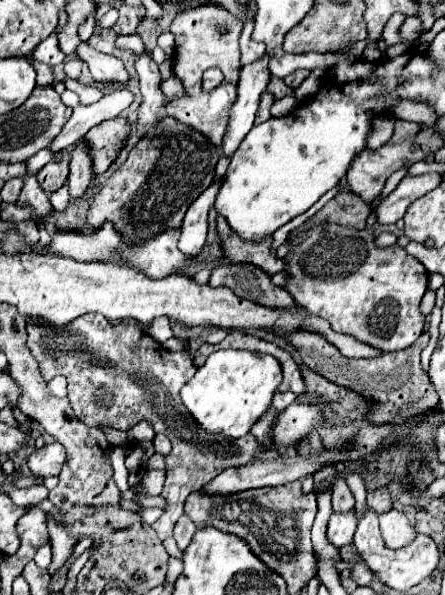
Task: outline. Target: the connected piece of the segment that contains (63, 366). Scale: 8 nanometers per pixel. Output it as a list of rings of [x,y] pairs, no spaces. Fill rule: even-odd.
[[[80,316],[78,320],[58,328],[28,322],[26,330],[28,348],[40,364],[42,378],[48,382],[54,376],[66,376],[68,400],[78,420],[90,426],[106,424],[118,430],[126,430],[126,426],[134,426],[138,420],[150,420],[156,432],[164,432],[170,438],[172,450],[166,454],[166,484],[162,490],[168,506],[152,524],[160,540],[172,536],[174,522],[182,516],[182,504],[190,492],[200,490],[228,466],[248,464],[256,460],[256,452],[262,452],[260,442],[252,434],[226,438],[222,434],[206,432],[194,416],[188,414],[180,400],[180,388],[196,374],[190,354],[170,352],[148,334],[144,334],[132,350],[132,320],[122,320],[114,326],[104,316]],[[100,386],[110,388],[114,394],[114,404],[110,408],[98,408],[98,404],[94,404],[94,396]]]

